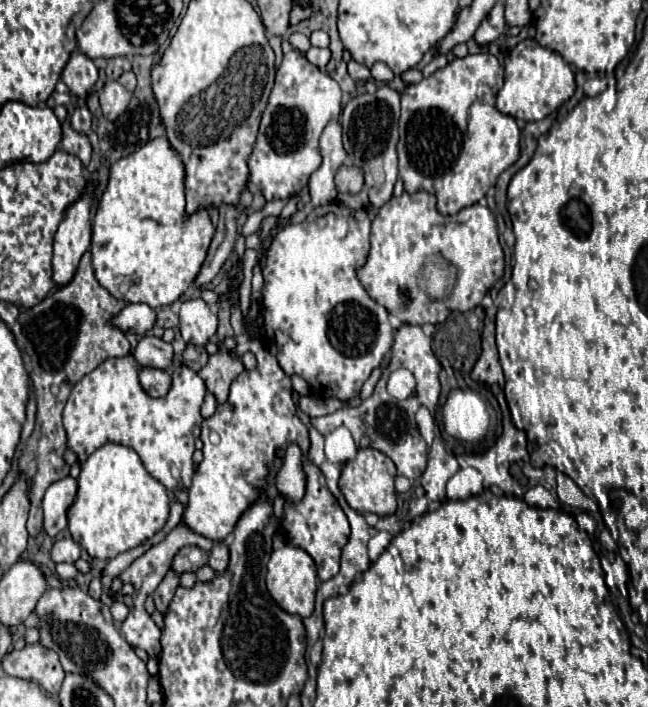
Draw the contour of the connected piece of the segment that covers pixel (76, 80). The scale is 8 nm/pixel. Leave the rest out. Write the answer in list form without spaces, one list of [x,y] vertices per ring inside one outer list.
[[[75,50],[71,54],[67,66],[63,68],[61,80],[71,88],[73,94],[77,94],[81,98],[93,88],[93,84],[97,80],[97,66],[81,50]]]

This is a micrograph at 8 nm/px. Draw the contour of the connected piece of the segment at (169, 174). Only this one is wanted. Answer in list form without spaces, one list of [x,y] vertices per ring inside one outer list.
[[[165,138],[151,140],[127,158],[117,160],[109,172],[109,184],[103,192],[95,218],[93,218],[93,238],[91,238],[91,258],[97,282],[117,300],[123,302],[143,302],[151,308],[175,304],[183,292],[195,282],[201,264],[205,262],[213,224],[207,212],[197,212],[185,222],[185,194],[183,194],[183,164],[179,154],[169,146]]]

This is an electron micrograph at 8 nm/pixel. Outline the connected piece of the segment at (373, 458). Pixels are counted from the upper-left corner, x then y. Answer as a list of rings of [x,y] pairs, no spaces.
[[[361,448],[357,456],[343,466],[341,478],[339,478],[339,488],[347,500],[347,504],[357,510],[359,514],[377,514],[377,516],[389,516],[397,510],[397,498],[395,498],[395,488],[393,480],[397,476],[395,464],[389,456],[375,448]]]

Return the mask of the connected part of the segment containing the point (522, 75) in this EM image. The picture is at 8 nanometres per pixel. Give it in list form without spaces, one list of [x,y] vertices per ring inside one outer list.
[[[523,40],[505,56],[505,84],[497,94],[497,110],[525,122],[537,122],[557,110],[575,92],[571,66],[553,50],[541,48],[535,40]]]

